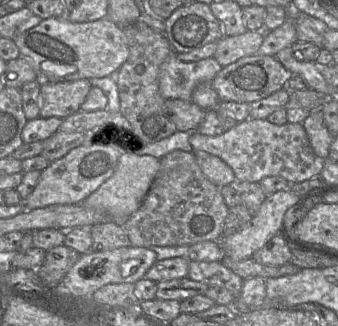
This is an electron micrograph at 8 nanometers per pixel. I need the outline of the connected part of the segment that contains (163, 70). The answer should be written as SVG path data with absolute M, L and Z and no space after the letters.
M173 52L159 70L159 92L165 99L191 101L193 91L200 83L211 83L222 66L213 57L185 63Z

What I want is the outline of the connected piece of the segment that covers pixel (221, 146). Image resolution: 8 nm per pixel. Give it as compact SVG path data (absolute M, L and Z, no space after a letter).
M248 118L218 136L193 131L189 142L195 151L204 151L222 159L241 181L260 182L268 176L280 176L289 183L297 183L320 177L321 160L313 152L302 123L274 125L267 119Z

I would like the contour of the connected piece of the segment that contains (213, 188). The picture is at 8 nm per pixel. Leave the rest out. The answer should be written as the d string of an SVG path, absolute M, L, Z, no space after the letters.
M176 150L160 159L158 175L148 194L140 208L123 223L122 228L133 247L192 246L203 241L220 241L228 210L219 188L202 173L194 153Z

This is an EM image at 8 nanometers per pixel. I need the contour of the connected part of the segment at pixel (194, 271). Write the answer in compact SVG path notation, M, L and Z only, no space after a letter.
M190 261L187 278L207 286L227 289L234 296L234 302L239 297L243 284L243 279L221 262Z

